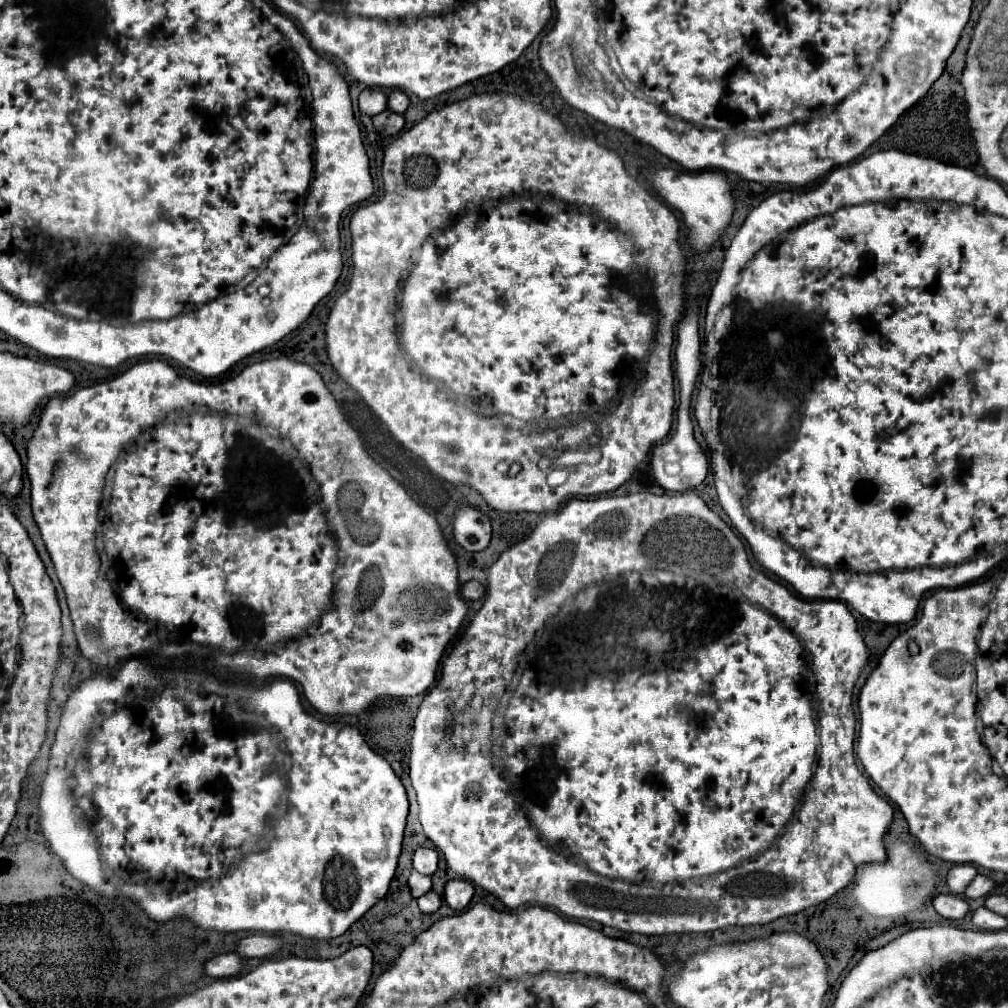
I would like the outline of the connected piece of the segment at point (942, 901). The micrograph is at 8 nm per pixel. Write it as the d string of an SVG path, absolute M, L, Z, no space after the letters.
M951 893L949 895L937 895L933 899L933 907L945 919L963 919L969 911L967 901L959 895L951 895Z

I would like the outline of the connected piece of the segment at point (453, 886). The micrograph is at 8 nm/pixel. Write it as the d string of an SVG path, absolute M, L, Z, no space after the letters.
M453 879L445 885L445 901L455 911L465 909L469 905L473 893L475 893L473 885L469 881L463 881L463 879Z

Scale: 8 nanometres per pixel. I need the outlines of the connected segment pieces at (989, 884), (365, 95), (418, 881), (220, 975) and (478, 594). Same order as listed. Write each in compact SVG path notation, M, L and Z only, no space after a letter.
M977 875L977 877L971 881L971 885L967 885L967 889L965 889L965 895L967 895L969 899L987 897L987 895L991 893L993 885L995 885L995 883L993 883L989 877L985 877L985 875Z
M365 89L359 95L359 109L361 109L361 113L365 113L369 117L375 117L377 113L385 111L387 109L385 93L381 89Z
M413 871L409 877L409 887L411 887L411 895L417 899L417 897L425 895L427 891L431 891L431 877Z
M225 953L225 955L217 955L213 959L209 959L203 969L209 977L215 977L215 979L225 979L225 977L233 977L237 975L241 969L245 967L245 961L235 955L235 953Z
M467 581L461 585L461 597L467 599L467 601L475 601L475 599L481 599L485 593L483 585L479 581Z

